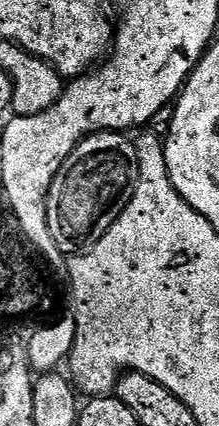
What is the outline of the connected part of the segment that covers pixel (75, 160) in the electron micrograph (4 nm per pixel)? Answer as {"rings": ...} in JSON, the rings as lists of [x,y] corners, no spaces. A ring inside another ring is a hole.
{"rings":[[[95,132],[86,136],[63,162],[47,194],[47,226],[57,251],[66,257],[93,247],[123,214],[139,182],[139,154],[136,143],[119,132]]]}

